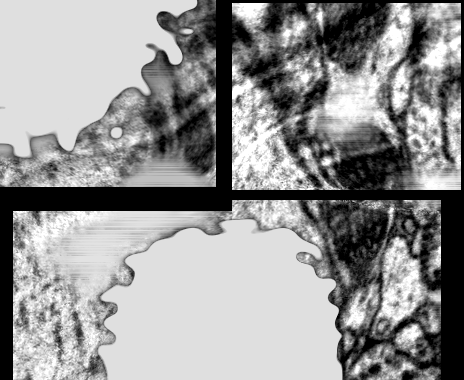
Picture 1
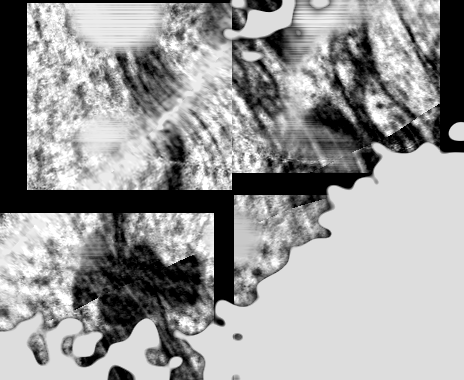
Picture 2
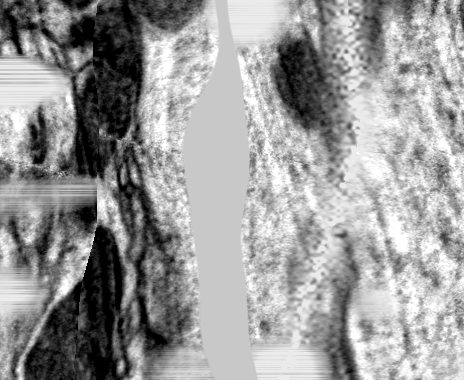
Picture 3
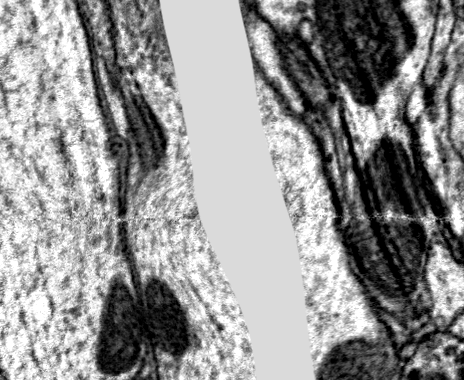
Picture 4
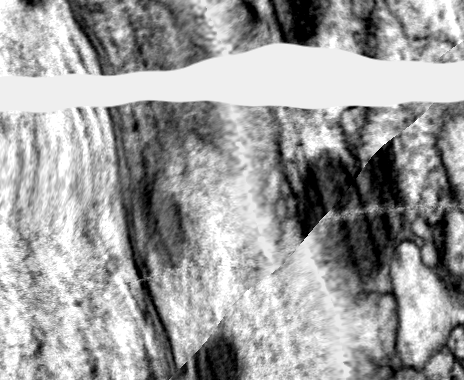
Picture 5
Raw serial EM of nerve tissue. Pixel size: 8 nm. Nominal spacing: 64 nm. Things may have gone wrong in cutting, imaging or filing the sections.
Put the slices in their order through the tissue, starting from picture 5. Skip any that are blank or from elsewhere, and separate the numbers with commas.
5, 1, 4, 2, 3

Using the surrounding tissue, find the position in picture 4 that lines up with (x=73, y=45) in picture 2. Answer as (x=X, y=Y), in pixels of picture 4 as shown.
(x=42, y=87)

